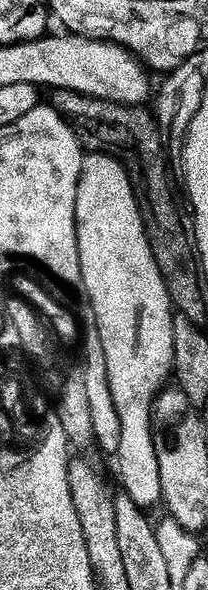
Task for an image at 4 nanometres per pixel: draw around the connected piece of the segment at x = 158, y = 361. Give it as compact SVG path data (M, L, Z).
M84 154L77 185L75 228L85 303L92 309L98 336L101 337L109 391L120 421L120 444L113 454L119 487L139 508L150 509L161 499L161 477L157 473L157 453L151 436L151 403L173 371L173 308L143 232L143 218L137 209L131 178L114 155Z

